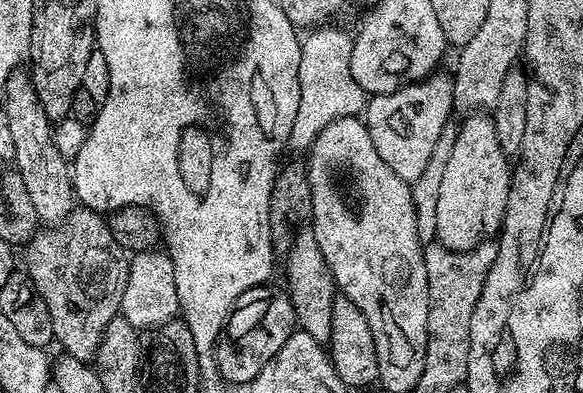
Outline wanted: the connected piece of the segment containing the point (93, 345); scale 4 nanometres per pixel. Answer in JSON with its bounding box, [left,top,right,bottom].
[24,207,130,362]

